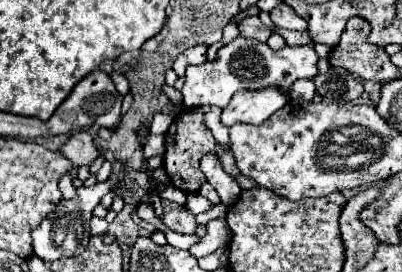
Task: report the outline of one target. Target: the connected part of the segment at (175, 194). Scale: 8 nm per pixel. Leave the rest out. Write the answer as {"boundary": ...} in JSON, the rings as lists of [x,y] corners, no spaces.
{"boundary":[[[170,184],[163,190],[158,191],[158,194],[162,199],[169,200],[175,202],[183,207],[186,204],[186,193],[174,185]]]}

